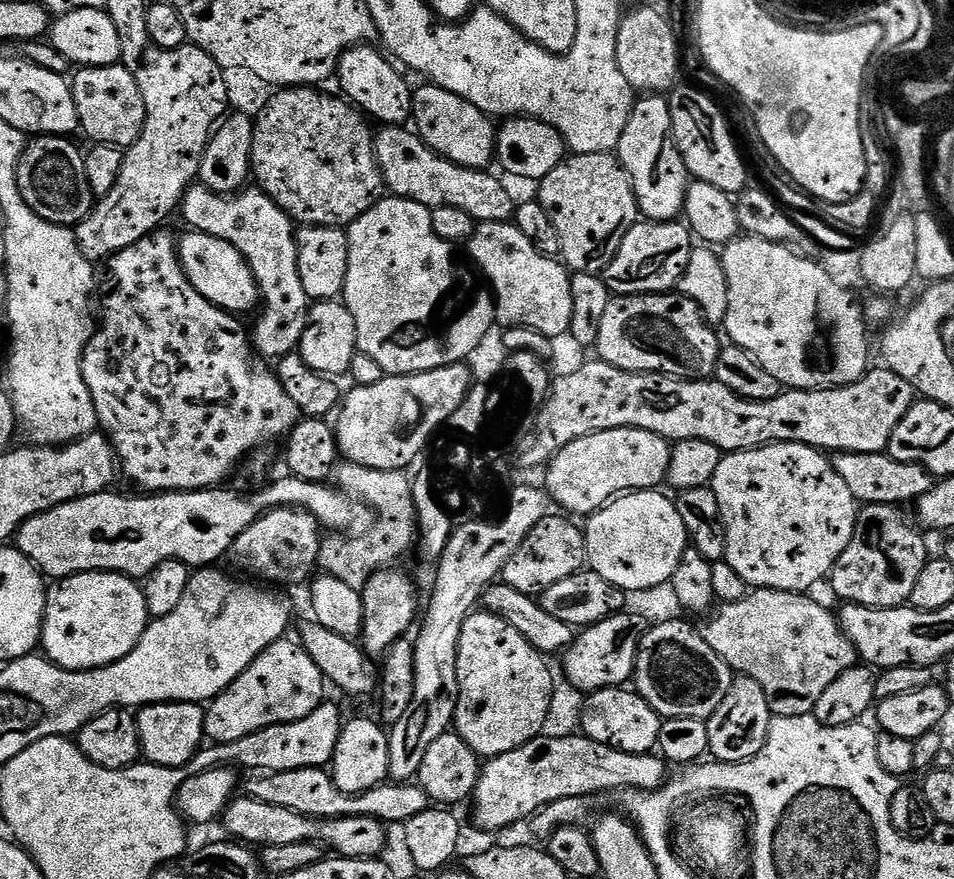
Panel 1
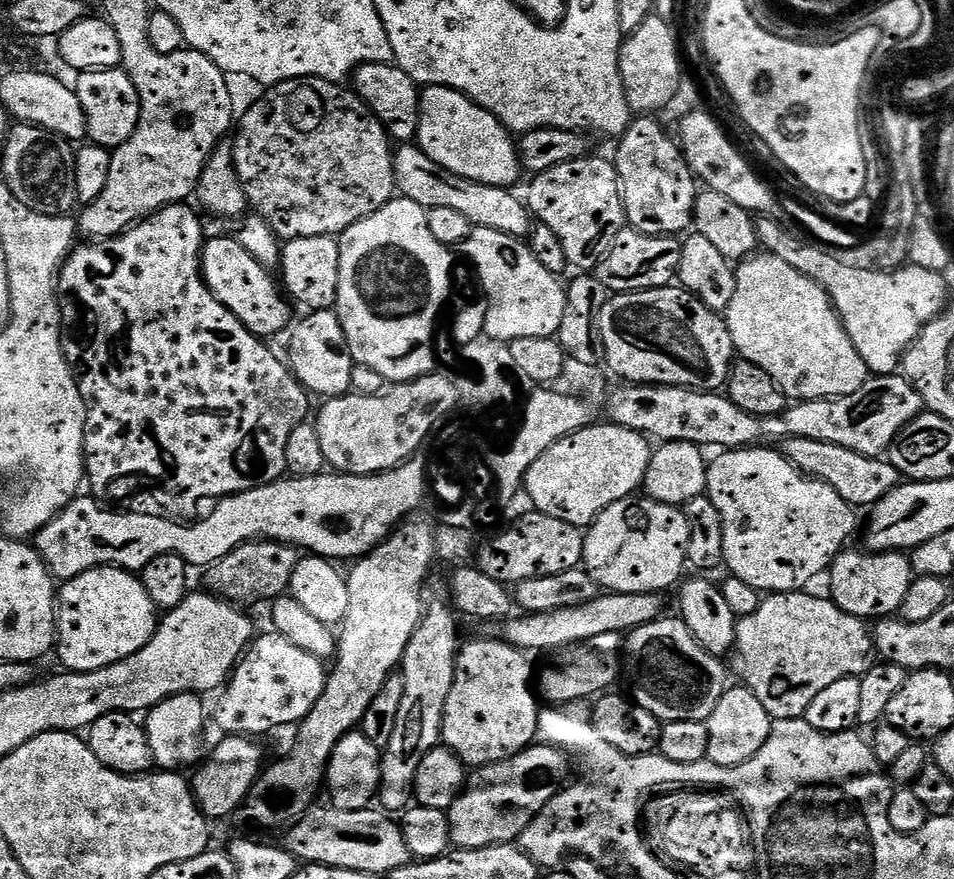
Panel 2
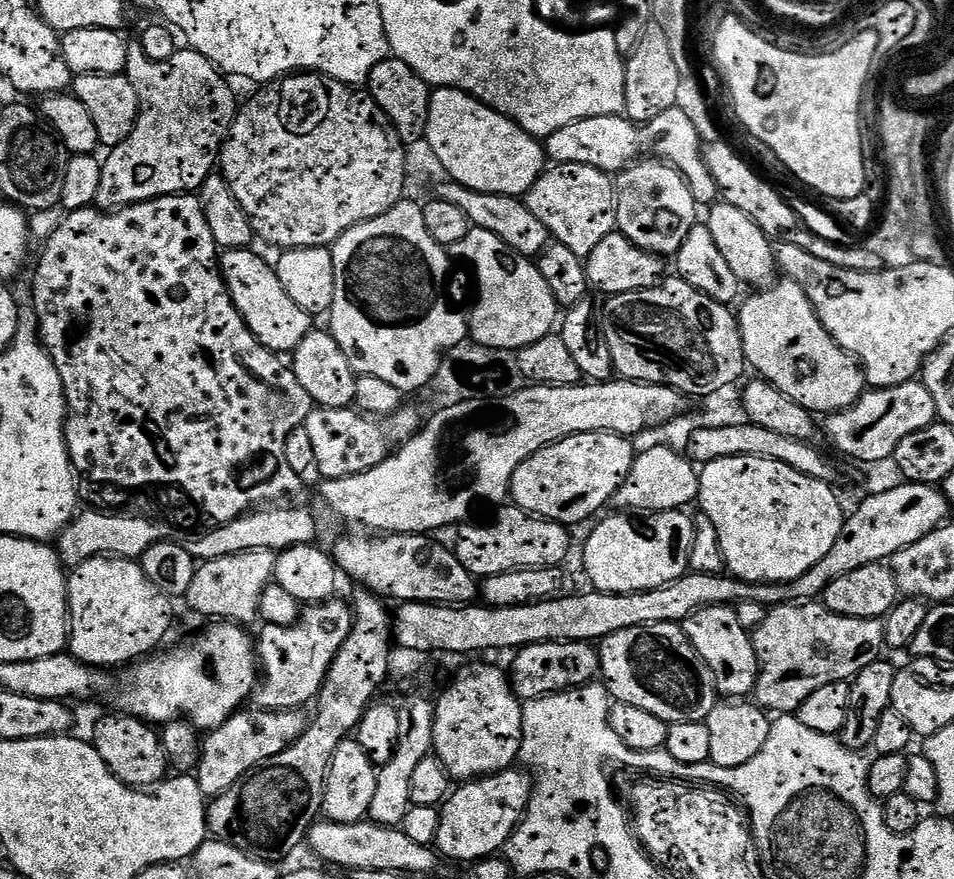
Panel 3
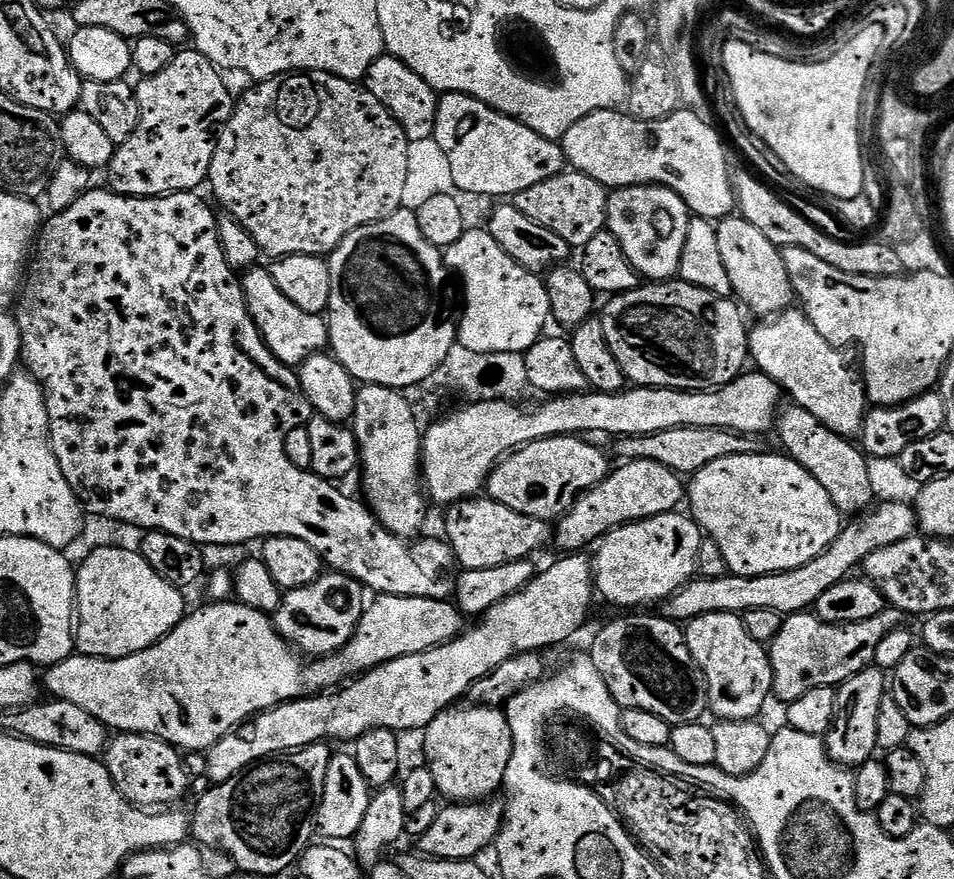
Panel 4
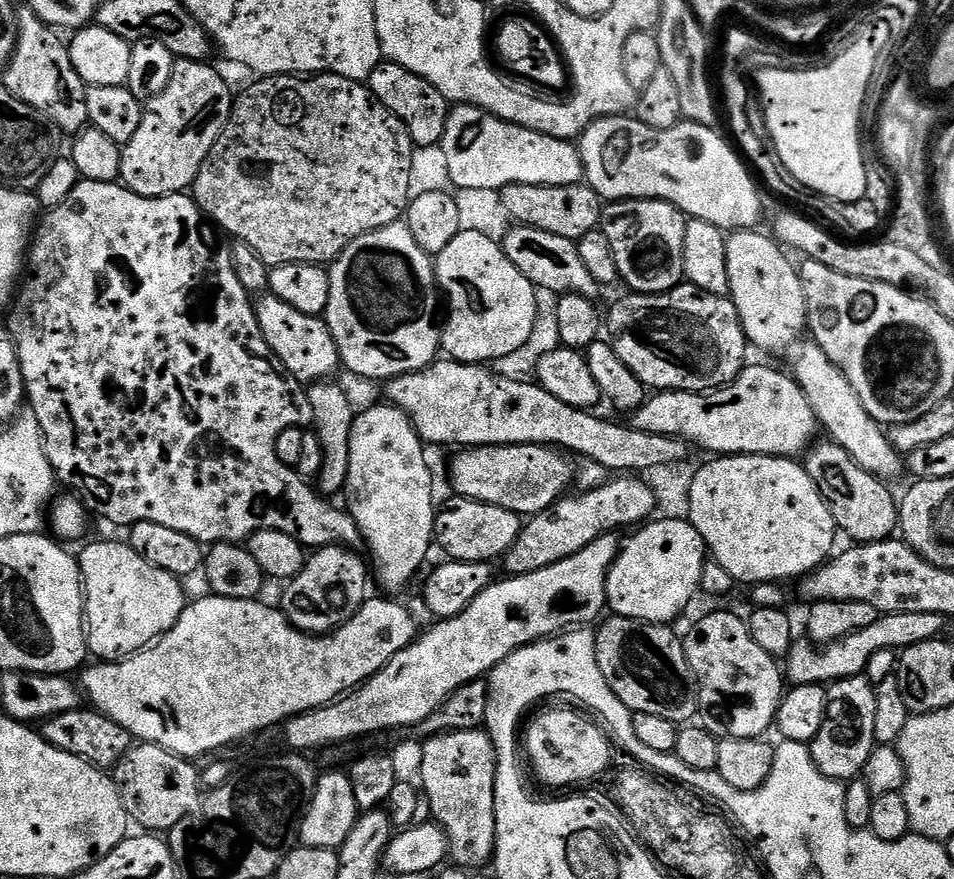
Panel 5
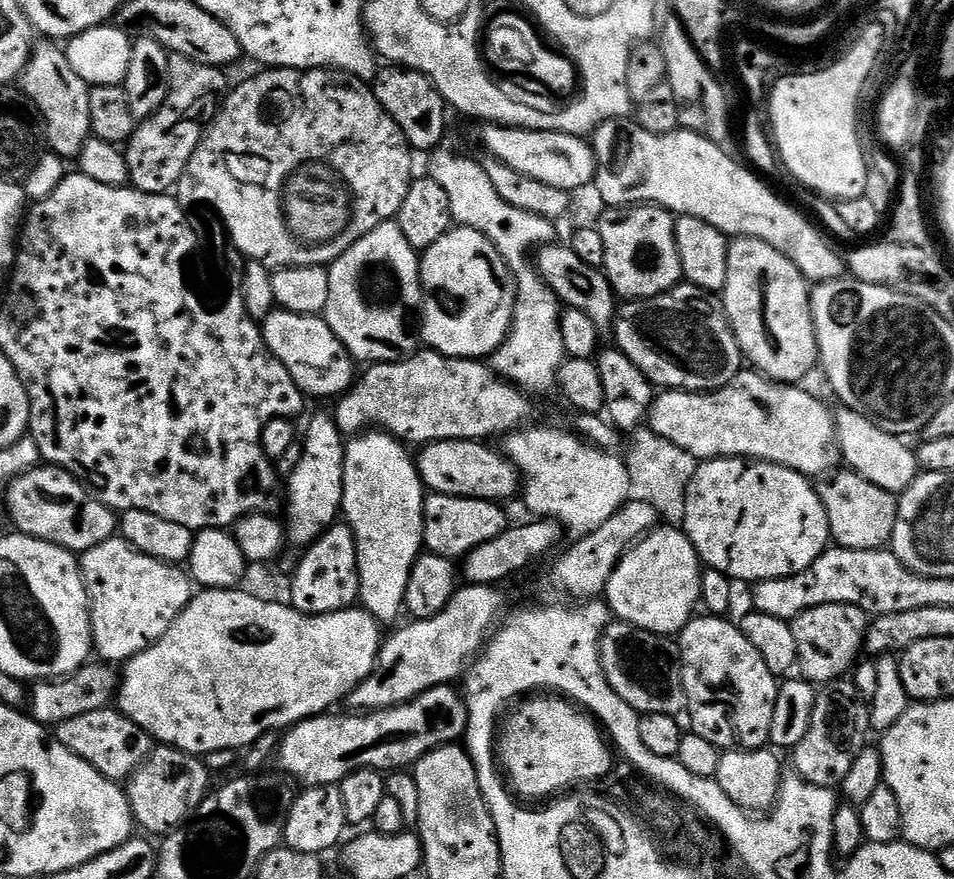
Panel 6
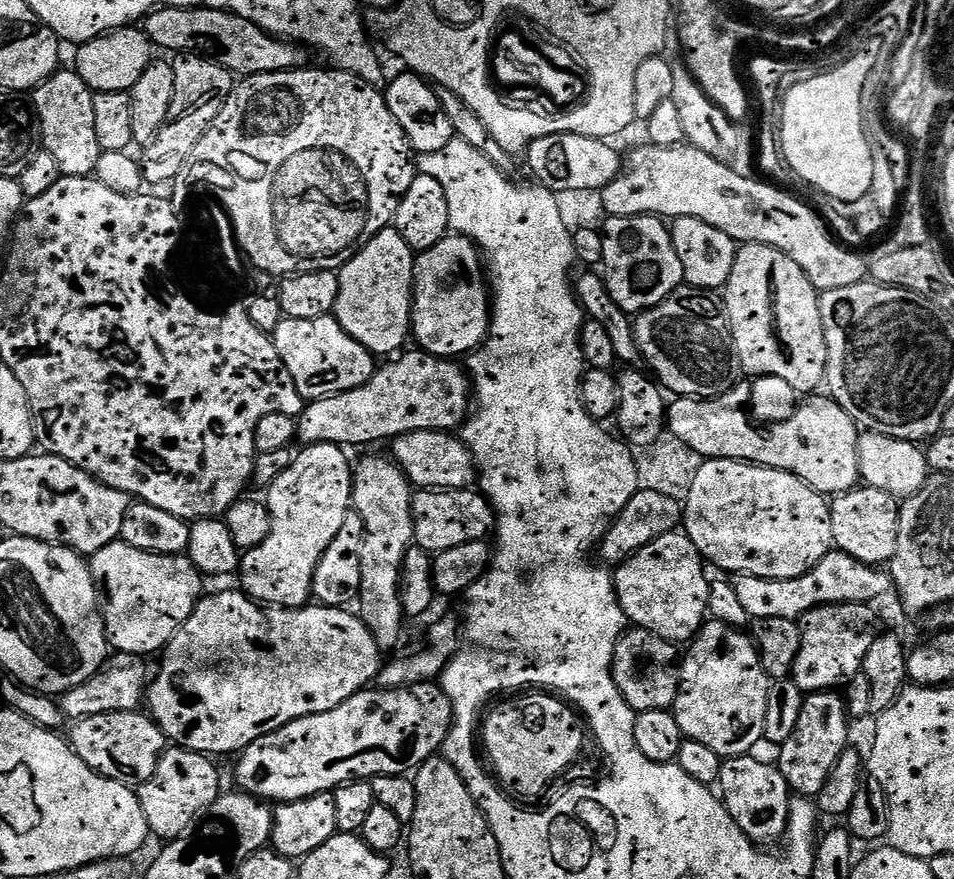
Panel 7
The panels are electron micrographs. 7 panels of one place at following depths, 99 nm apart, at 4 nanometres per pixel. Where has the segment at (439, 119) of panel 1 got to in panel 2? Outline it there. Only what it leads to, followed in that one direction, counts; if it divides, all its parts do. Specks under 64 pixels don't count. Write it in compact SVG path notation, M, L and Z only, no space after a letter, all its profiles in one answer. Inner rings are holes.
M437 84L420 93L418 147L445 172L499 188L512 188L522 173L520 153L513 133L501 120L478 106L469 96Z

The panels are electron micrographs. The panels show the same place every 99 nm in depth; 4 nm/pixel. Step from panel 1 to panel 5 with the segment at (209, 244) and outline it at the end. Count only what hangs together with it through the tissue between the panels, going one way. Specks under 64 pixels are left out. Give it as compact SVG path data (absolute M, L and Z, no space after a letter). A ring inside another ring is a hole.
M271 294L261 295L255 310L270 350L278 354L282 366L286 366L288 374L295 380L299 380L305 386L311 386L318 380L327 380L337 375L336 368L341 367L340 351L327 323L321 317L298 314L294 306L286 306L286 302Z

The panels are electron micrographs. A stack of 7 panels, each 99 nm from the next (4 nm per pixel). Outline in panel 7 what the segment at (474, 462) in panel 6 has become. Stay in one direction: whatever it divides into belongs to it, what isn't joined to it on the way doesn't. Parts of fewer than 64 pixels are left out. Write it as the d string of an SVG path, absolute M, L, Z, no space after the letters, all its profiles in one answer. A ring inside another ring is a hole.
M418 430L402 434L391 441L391 459L404 471L404 475L417 489L422 488L466 488L475 485L478 469L472 459L472 452L459 435L452 432Z

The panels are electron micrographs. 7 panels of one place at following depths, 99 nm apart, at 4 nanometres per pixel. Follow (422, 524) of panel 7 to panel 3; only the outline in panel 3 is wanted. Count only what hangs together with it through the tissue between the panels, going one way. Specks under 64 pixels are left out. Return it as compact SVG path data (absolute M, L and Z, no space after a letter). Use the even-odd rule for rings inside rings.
M504 506L497 512L500 513L493 524L468 522L459 529L460 537L454 543L454 551L458 562L462 562L472 576L483 578L523 568L560 568L563 565L572 548L572 536L568 533L571 531L565 525L533 516L515 506Z

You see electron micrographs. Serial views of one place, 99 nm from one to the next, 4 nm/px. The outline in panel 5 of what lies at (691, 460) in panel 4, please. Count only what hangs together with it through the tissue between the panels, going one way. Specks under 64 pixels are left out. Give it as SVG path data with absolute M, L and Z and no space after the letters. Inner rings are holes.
M437 358L434 363L428 364L422 370L411 372L410 374L402 374L401 376L396 376L392 380L387 381L386 388L388 388L388 396L386 396L387 403L392 404L395 408L400 408L408 415L410 422L416 427L416 433L418 433L420 439L424 441L425 445L428 446L432 446L432 444L460 444L456 446L486 448L490 444L547 444L549 446L555 446L557 449L563 450L568 454L577 452L578 455L584 456L580 458L602 466L612 474L644 474L652 467L682 462L683 460L689 459L690 456L690 452L688 452L690 451L689 445L681 440L679 436L650 434L649 432L643 432L642 430L633 428L627 423L624 423L625 425L615 424L612 420L603 420L602 417L595 416L597 414L595 411L566 406L566 402L558 402L558 398L554 398L554 394L550 394L539 382L511 381L510 378L497 375L491 367L483 364L459 364L456 360L451 358Z

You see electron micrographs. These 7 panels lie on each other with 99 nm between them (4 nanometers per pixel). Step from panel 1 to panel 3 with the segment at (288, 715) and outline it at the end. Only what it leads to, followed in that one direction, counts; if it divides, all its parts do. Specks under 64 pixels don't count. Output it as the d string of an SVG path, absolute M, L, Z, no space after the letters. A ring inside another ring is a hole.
M333 598L307 605L299 620L290 626L264 624L260 640L258 636L254 644L263 676L254 693L255 703L273 712L290 712L303 709L303 704L311 705L319 697L326 674L350 634L353 619L351 607L340 598Z

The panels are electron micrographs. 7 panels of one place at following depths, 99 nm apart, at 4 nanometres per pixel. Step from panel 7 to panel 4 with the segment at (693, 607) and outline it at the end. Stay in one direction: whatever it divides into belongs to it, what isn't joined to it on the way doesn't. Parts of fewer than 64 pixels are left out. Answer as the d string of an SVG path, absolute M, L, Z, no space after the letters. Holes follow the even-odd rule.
M677 510L658 514L608 532L595 549L595 591L617 604L620 610L640 610L643 604L659 605L693 579L697 575L696 559L702 529L691 515L682 513Z

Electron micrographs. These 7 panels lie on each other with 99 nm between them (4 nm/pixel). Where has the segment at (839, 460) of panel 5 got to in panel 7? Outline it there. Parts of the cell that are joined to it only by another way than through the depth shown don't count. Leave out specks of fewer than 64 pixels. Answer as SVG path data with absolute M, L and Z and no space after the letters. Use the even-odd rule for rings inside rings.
M857 486L851 492L842 492L831 501L832 543L837 549L858 562L873 566L887 565L898 550L900 504L897 497L877 488Z

